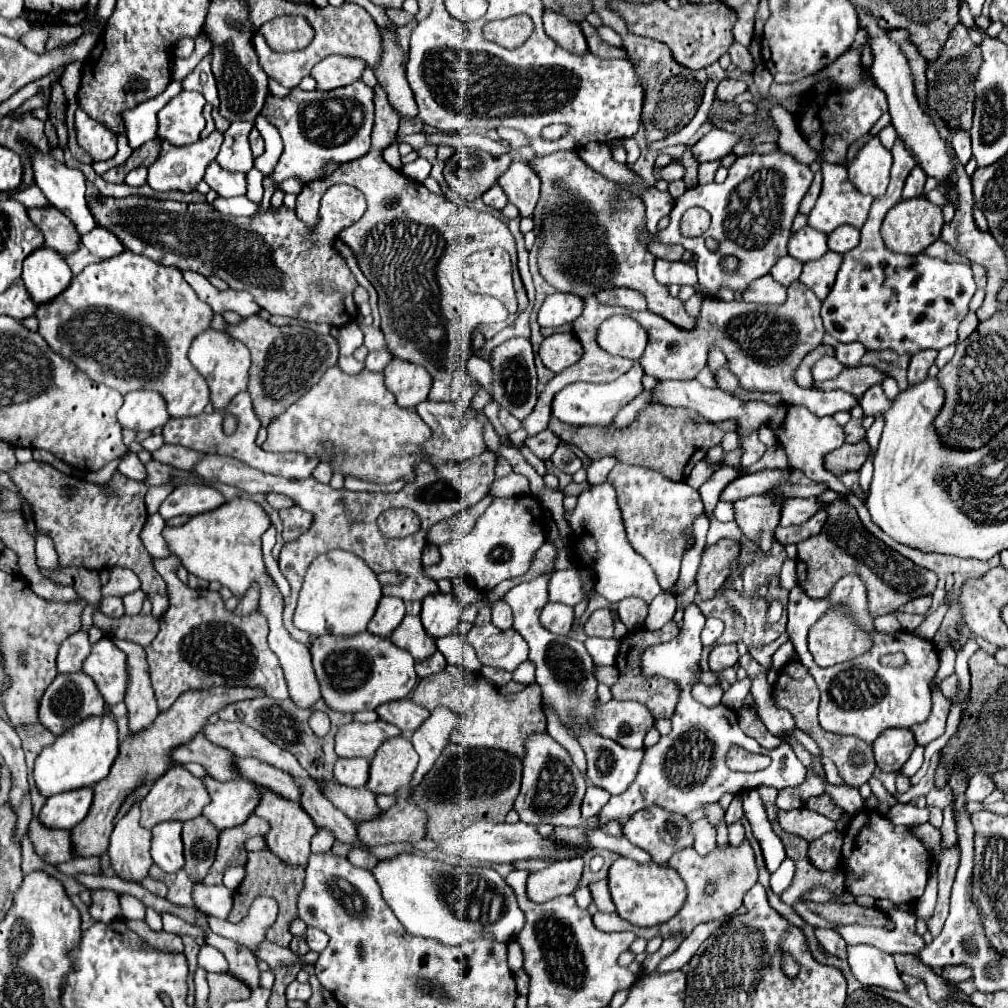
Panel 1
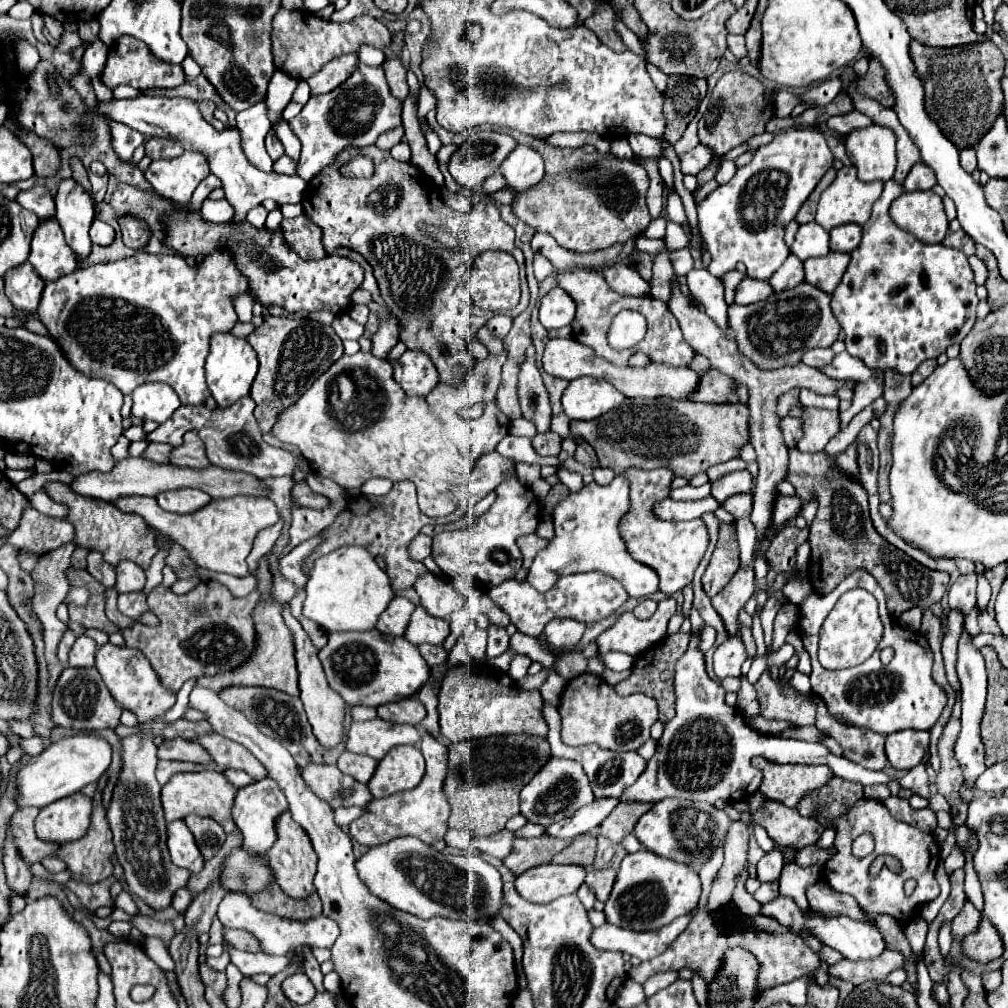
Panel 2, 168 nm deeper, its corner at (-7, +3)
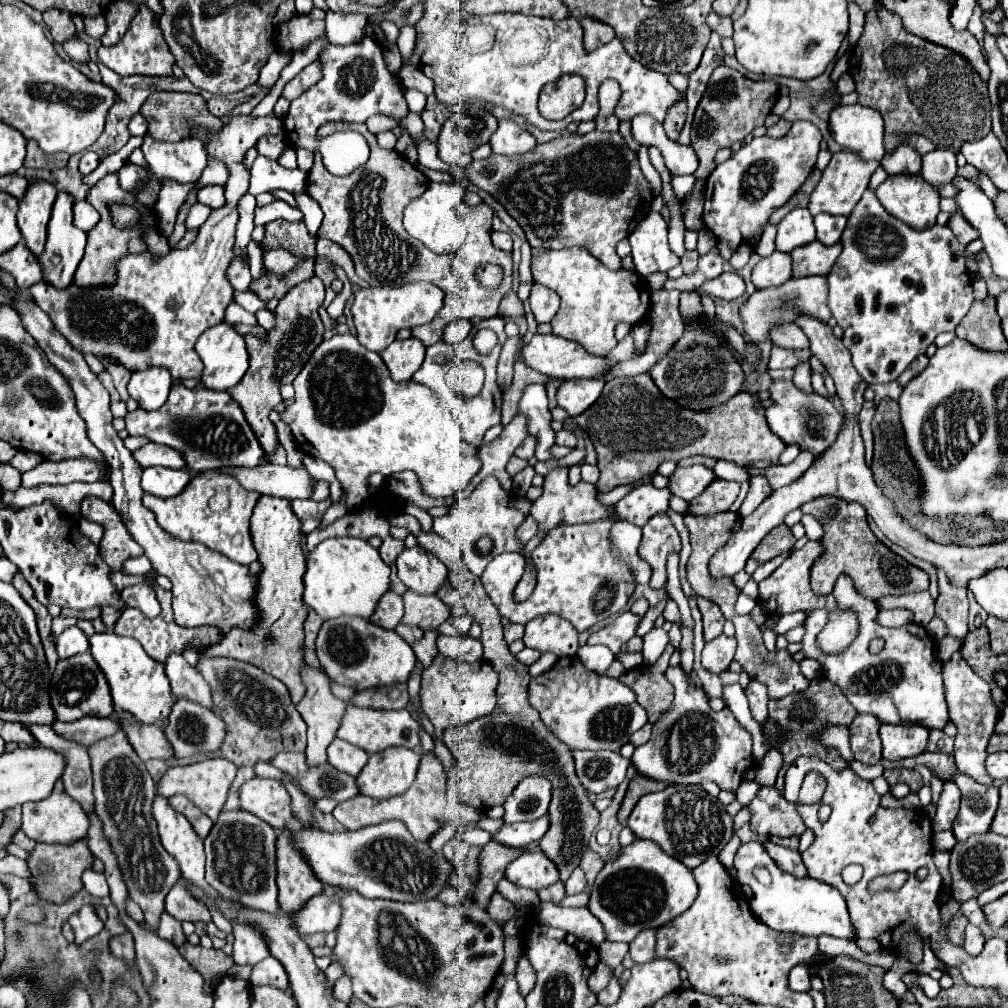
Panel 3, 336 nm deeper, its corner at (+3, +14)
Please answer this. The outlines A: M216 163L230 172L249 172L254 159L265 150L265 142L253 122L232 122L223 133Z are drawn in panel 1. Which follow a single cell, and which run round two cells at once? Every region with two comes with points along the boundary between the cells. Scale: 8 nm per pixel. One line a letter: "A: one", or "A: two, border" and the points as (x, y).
A: two, border (253, 126), (248, 132), (248, 145), (250, 151), (255, 156)

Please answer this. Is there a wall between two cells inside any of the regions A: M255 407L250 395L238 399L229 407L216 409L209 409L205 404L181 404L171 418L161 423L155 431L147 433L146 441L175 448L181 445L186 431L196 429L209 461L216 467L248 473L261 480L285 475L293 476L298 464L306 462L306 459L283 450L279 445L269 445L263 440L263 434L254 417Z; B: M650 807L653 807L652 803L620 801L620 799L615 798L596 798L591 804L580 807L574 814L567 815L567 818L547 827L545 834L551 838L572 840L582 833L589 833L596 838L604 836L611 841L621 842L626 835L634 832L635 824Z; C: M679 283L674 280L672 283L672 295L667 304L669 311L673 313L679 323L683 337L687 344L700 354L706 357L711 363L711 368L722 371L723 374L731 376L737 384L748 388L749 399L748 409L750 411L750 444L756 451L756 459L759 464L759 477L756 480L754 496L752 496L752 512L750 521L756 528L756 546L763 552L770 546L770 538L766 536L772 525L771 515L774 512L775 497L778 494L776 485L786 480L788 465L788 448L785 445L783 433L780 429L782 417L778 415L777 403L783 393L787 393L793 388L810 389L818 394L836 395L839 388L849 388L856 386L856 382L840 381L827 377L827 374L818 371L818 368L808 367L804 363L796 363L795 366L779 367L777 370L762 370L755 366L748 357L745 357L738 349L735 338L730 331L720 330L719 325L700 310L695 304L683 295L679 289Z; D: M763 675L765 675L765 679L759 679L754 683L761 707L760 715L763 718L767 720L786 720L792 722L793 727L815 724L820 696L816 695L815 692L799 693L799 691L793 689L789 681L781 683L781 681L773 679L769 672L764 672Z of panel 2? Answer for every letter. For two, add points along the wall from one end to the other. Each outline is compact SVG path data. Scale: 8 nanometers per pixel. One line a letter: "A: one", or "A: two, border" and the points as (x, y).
A: one
B: two, border (620, 801), (603, 821), (589, 833)
C: one
D: one

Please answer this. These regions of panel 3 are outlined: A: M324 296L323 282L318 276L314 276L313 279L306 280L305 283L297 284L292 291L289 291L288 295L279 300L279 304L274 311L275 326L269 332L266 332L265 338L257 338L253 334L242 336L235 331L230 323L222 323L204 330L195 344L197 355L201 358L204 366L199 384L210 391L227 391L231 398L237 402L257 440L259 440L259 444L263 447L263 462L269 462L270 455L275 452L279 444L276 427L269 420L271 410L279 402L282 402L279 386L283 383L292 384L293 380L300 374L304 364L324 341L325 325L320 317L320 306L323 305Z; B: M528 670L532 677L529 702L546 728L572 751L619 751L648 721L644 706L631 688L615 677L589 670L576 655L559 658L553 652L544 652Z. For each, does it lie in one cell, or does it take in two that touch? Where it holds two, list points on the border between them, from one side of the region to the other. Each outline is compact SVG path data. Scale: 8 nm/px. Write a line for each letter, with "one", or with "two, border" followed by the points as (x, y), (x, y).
A: two, border (244, 336), (243, 339), (248, 355), (247, 369), (239, 381), (225, 390)
B: two, border (558, 657), (549, 669), (532, 677)

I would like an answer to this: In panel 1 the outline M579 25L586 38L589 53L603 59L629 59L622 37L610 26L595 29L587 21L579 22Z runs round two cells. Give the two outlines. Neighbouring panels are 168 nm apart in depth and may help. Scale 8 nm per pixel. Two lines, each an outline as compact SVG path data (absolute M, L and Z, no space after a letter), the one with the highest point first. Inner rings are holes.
M579 22L579 25L586 38L589 53L603 59L629 59L624 48L617 48L602 41L594 26L591 26L589 22Z
M601 26L596 29L599 34L601 40L610 44L611 46L616 46L617 48L624 48L624 42L622 42L622 37L620 34L616 33L616 31L612 30L610 26Z

